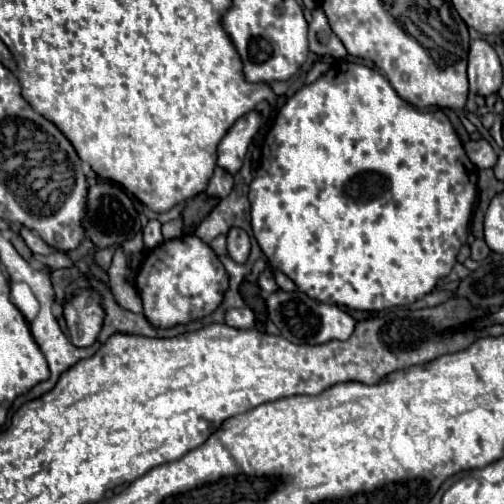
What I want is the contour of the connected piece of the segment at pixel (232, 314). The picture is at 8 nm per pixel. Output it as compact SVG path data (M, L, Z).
M249 307L229 309L225 313L225 323L235 327L235 329L251 329L253 323L255 323L255 317L253 317L253 311Z

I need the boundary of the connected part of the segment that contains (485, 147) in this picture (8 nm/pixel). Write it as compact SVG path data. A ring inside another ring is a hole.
M487 139L465 143L465 151L467 151L469 159L479 169L489 169L489 167L493 167L497 163L497 153L493 151L493 147L491 147L491 143Z

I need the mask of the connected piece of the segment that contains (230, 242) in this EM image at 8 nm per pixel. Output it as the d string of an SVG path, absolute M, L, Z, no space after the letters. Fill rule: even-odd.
M231 227L227 233L227 251L233 257L233 261L245 263L245 259L249 257L249 249L251 249L249 235L239 227Z

